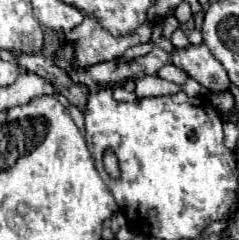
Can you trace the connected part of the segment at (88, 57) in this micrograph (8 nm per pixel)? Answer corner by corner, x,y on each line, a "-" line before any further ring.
85,18
77,28
73,28
65,40
73,42
75,54
75,68
83,70
93,64
109,62
119,58
127,48
143,44
151,38
151,24
143,24
129,36
113,38
107,30
99,26
97,20

